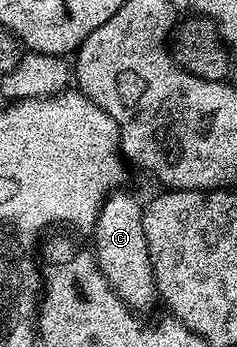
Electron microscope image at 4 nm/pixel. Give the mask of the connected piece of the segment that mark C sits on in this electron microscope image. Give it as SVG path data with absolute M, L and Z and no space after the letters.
M115 191L102 202L102 210L98 212L98 218L92 230L94 245L92 252L94 260L97 261L100 271L104 275L106 282L116 291L116 295L127 305L129 309L143 311L150 309L155 304L159 304L160 298L158 288L154 282L154 272L152 271L152 259L148 251L148 237L144 235L144 223L142 222L143 202L137 201L130 193Z

